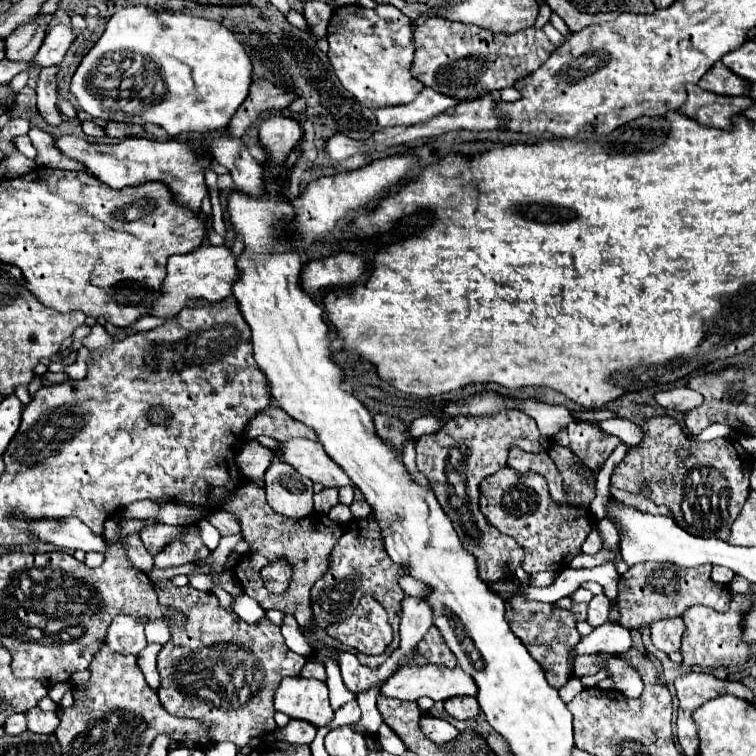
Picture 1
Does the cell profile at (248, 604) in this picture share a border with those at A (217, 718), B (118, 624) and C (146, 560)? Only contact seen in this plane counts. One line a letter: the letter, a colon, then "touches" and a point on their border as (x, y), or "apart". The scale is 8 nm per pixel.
A: touches (250, 622)
B: apart
C: apart

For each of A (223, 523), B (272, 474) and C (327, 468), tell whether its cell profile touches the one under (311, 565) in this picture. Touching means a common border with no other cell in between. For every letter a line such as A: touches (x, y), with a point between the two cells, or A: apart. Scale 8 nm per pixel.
A: touches (235, 517)
B: touches (278, 511)
C: apart

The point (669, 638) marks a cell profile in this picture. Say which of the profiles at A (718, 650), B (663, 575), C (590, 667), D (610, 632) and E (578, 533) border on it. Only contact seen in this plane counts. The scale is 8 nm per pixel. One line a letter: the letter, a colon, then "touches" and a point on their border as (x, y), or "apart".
A: touches (682, 633)
B: touches (665, 617)
C: apart
D: apart
E: apart

